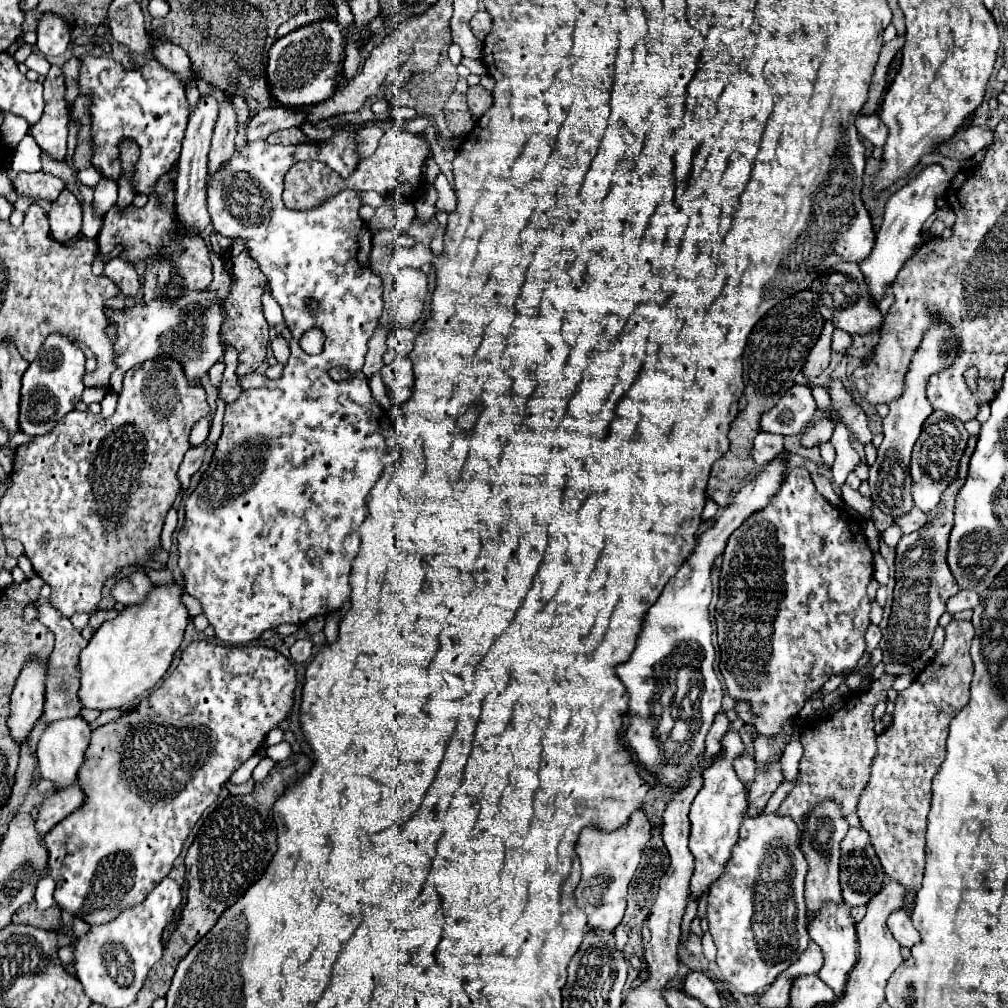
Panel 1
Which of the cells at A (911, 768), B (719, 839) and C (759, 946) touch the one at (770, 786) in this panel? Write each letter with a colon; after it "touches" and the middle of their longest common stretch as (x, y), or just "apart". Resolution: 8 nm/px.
A: apart
B: touches (747, 800)
C: touches (754, 816)

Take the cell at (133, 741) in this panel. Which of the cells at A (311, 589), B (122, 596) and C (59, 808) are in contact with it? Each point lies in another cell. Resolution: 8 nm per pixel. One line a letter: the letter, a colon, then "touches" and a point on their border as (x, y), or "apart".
A: touches (233, 645)
B: apart
C: touches (71, 812)

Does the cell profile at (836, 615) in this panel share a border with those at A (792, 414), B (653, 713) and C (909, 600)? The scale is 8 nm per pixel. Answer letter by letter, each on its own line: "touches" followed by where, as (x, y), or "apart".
A: apart
B: touches (756, 513)
C: apart

